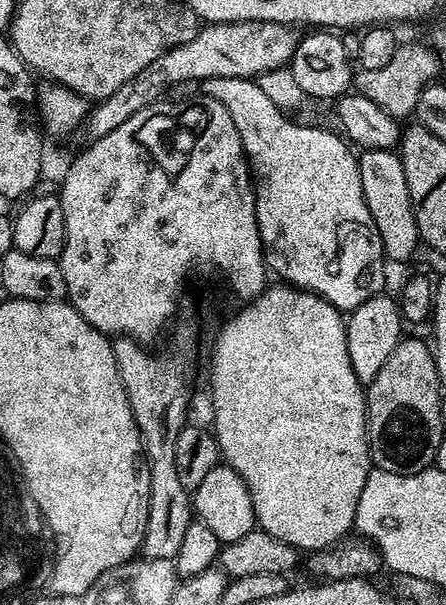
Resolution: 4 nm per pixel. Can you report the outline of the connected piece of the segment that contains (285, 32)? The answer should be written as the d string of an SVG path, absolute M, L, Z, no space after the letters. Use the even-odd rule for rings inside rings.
M213 22L201 25L194 40L186 40L186 44L166 51L161 58L154 60L154 64L142 68L142 72L138 72L138 76L126 80L126 84L122 84L122 88L118 88L118 92L99 99L89 109L82 123L82 134L85 134L85 139L95 140L114 132L114 128L118 128L118 124L126 124L126 120L130 120L130 116L134 116L134 112L142 112L142 108L146 108L151 102L161 101L167 95L164 93L171 86L180 86L183 82L205 81L204 83L207 83L214 78L251 78L256 80L263 74L287 67L301 40L301 35L296 34L296 30L295 25L287 22Z

